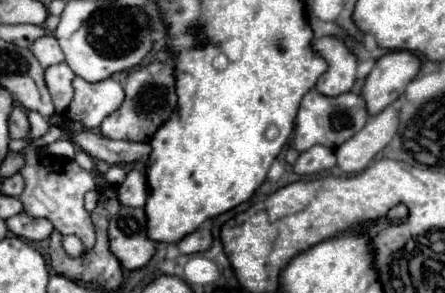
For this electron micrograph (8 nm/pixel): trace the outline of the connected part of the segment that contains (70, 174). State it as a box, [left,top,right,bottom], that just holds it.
[20,146,96,250]

